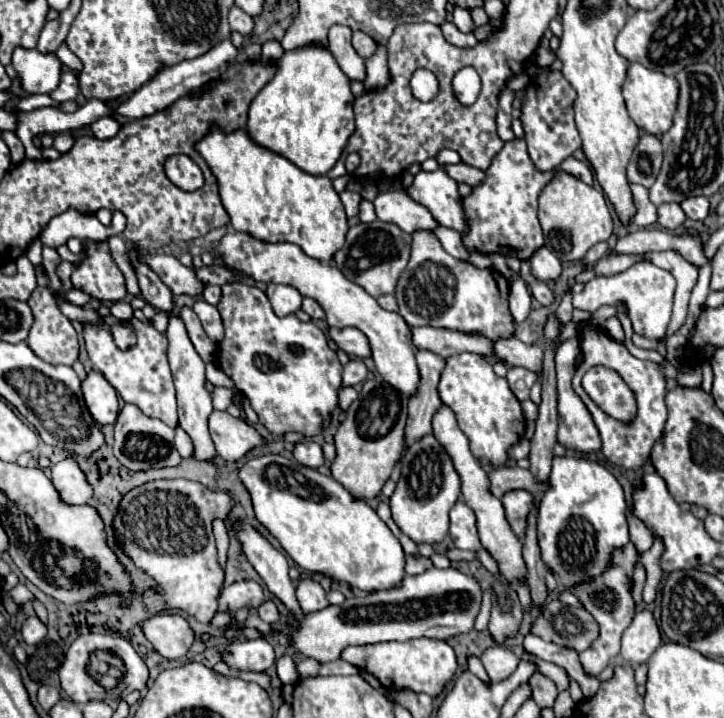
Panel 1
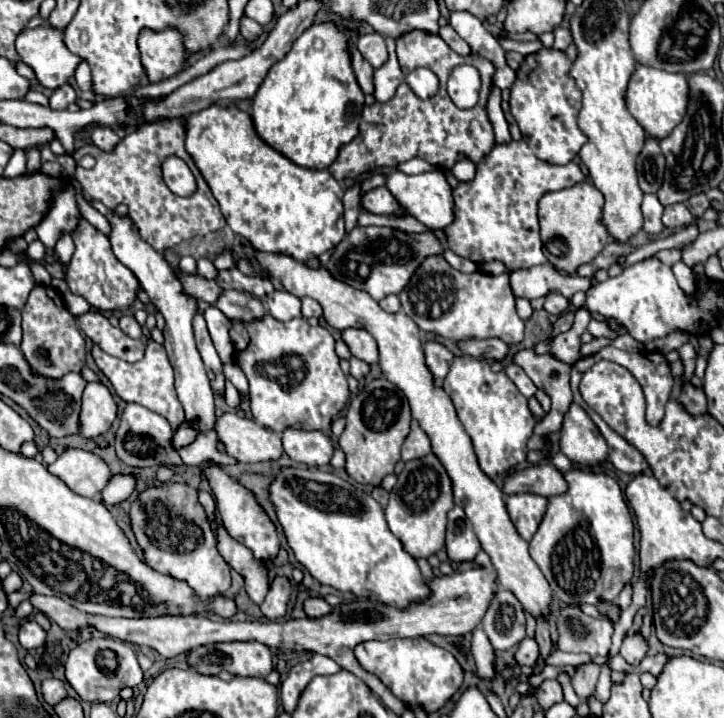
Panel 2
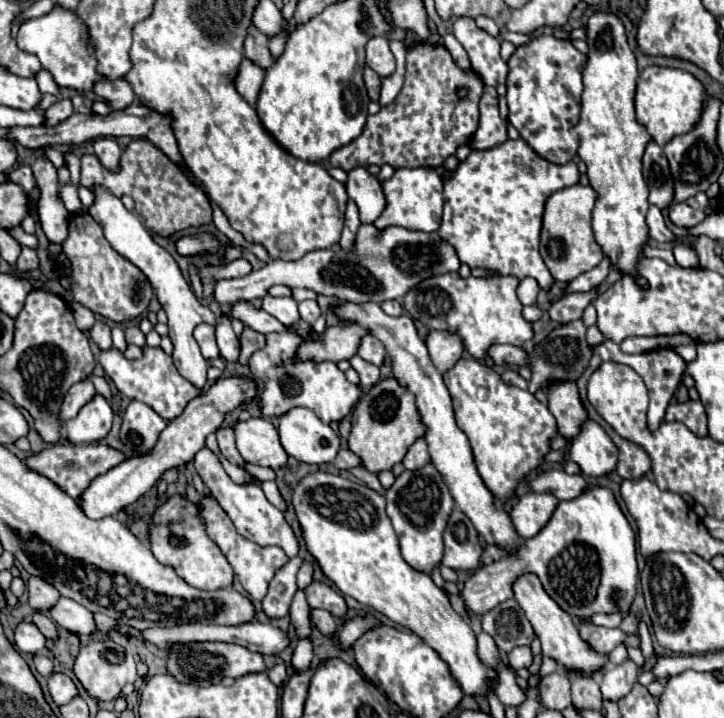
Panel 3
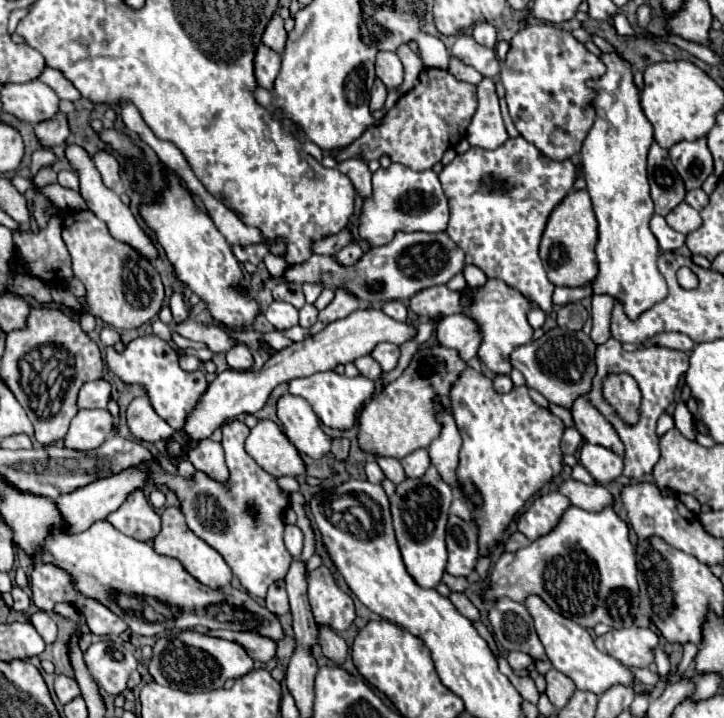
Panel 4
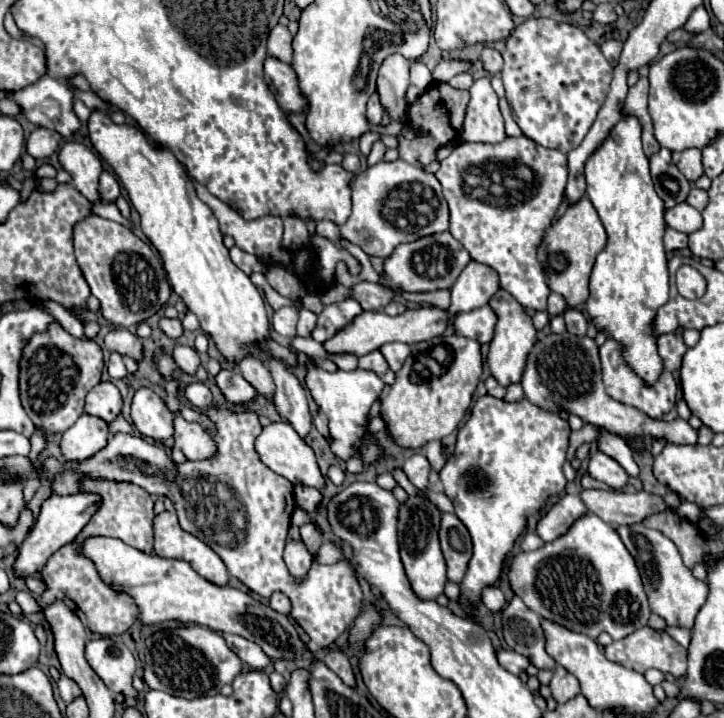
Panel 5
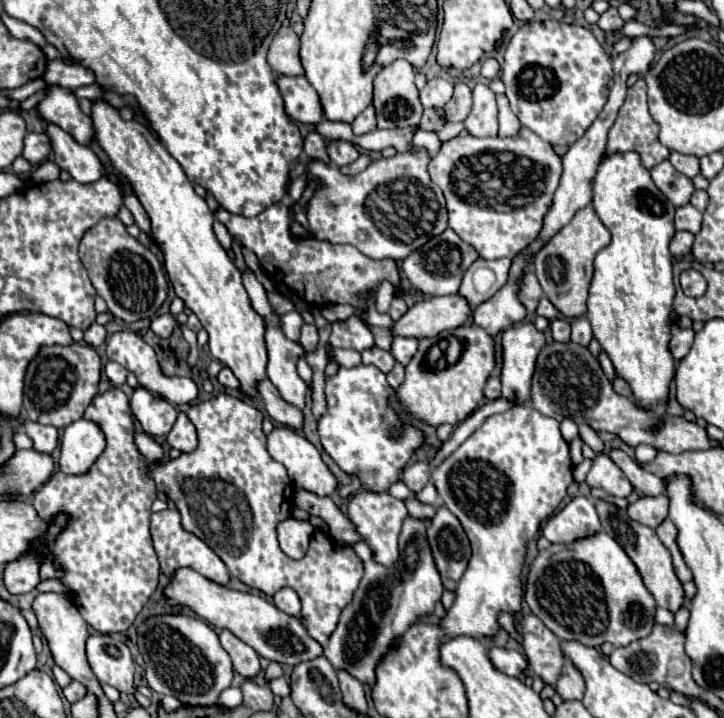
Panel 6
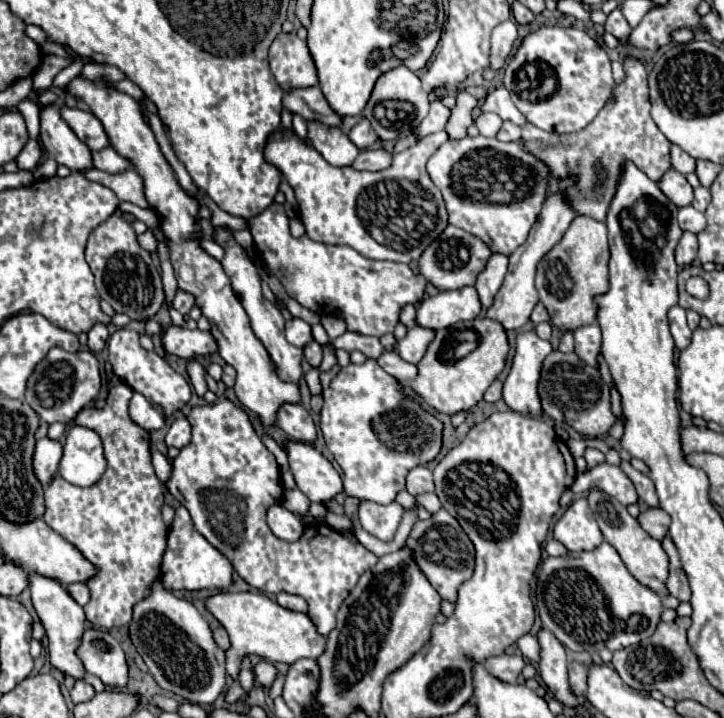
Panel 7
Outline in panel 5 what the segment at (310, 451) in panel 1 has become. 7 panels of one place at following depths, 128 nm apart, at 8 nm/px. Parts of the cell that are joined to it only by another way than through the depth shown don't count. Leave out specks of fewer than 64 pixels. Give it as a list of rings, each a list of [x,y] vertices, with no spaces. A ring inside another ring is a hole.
[[[270,358],[268,370],[276,384],[276,396],[274,396],[276,410],[280,412],[280,416],[284,420],[288,420],[292,424],[292,428],[302,438],[306,438],[306,434],[310,432],[310,426],[312,426],[312,416],[308,410],[308,398],[306,398],[306,390],[302,386],[302,382],[278,358]]]

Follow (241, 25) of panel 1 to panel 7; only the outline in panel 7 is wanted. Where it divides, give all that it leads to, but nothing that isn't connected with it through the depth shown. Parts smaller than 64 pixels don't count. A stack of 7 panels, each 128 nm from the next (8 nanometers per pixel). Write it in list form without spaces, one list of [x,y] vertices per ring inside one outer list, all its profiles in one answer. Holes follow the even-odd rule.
[[[294,88],[284,94],[282,104],[292,114],[300,114],[304,120],[320,120],[326,126],[342,124],[342,116],[336,116],[336,112],[332,112],[320,88]]]

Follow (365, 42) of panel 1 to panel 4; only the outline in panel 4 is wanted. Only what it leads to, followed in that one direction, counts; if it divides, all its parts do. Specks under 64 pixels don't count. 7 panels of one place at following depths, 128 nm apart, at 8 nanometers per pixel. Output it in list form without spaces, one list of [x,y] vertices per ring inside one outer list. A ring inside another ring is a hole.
[[[380,52],[376,58],[376,76],[384,82],[388,90],[400,88],[404,80],[404,68],[396,52]]]

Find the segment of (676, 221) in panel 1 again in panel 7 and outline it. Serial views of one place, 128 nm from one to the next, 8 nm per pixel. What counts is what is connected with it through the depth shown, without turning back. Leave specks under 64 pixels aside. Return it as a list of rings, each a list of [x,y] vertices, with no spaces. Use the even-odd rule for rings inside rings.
[[[692,206],[680,208],[680,212],[678,212],[678,222],[680,222],[680,228],[682,228],[682,230],[688,230],[688,232],[692,232],[692,234],[698,234],[698,232],[702,232],[702,230],[706,228],[706,218],[704,218],[704,214],[698,212],[698,210],[692,208]]]

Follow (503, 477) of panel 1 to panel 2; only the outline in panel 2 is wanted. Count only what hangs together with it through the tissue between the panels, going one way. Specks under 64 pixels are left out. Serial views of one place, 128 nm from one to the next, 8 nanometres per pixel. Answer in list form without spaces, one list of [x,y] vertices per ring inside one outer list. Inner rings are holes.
[[[548,462],[516,472],[508,476],[504,482],[504,494],[532,492],[550,498],[550,496],[564,494],[566,490],[568,490],[568,482],[564,480],[564,474]]]

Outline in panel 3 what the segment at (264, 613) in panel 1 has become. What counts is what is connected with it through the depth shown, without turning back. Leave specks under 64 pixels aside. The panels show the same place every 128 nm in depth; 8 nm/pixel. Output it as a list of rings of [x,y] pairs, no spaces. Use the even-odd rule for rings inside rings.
[[[294,556],[272,578],[270,588],[268,588],[268,594],[262,600],[262,608],[264,608],[264,612],[270,618],[284,618],[284,616],[288,616],[292,596],[298,590],[298,586],[296,586],[296,572],[302,566],[302,562],[304,560],[300,556]]]

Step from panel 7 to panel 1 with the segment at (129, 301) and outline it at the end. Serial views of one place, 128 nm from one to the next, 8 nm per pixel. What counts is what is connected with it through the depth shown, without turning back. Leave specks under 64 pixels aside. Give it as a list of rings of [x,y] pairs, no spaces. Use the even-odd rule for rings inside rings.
[[[100,242],[100,252],[86,252],[86,258],[72,272],[72,284],[104,304],[120,302],[128,294],[124,274],[118,270],[108,242]]]

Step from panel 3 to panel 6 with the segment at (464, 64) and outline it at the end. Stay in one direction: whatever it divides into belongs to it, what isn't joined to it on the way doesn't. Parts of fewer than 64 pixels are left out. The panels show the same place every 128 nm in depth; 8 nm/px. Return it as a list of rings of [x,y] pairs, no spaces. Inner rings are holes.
[[[458,82],[454,86],[454,96],[452,100],[444,106],[446,110],[446,120],[448,122],[464,122],[468,112],[472,108],[472,92],[468,88],[468,84],[464,82]]]

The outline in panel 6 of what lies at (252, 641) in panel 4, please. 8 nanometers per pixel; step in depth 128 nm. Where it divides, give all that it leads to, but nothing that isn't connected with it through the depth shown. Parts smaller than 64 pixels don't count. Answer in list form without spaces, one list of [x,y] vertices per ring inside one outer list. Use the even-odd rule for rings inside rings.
[[[222,630],[220,632],[220,644],[230,654],[234,672],[238,672],[244,678],[254,678],[260,672],[258,654],[248,644],[244,644],[242,640],[238,640],[232,632]]]

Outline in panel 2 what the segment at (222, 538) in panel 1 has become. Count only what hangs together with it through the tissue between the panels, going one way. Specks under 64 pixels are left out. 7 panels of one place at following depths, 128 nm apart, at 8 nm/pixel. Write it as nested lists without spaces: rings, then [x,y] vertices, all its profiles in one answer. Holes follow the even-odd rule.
[[[200,490],[200,492],[198,492],[198,500],[200,500],[200,504],[204,506],[208,518],[210,518],[210,520],[216,520],[216,518],[214,518],[216,506],[214,506],[214,498],[212,498],[212,494],[210,494],[208,490]]]

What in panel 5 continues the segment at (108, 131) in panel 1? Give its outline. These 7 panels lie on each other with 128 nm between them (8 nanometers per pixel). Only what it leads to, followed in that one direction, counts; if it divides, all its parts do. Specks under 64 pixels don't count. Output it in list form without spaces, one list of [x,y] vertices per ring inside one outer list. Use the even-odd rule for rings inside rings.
[[[102,172],[102,176],[100,176],[100,202],[102,204],[116,202],[118,196],[120,196],[118,180],[110,172]]]

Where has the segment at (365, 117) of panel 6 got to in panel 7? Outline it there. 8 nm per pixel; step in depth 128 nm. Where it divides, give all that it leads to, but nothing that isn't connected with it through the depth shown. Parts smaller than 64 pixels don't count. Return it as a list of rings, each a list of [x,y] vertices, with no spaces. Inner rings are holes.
[[[366,118],[348,132],[348,138],[352,140],[352,144],[356,144],[358,150],[366,150],[366,148],[370,148],[378,140],[376,132],[372,130],[372,126],[368,124]]]

